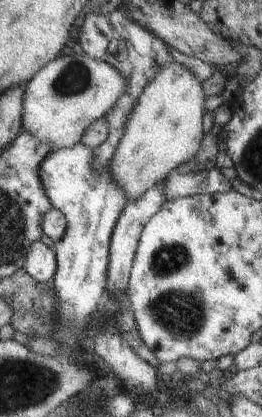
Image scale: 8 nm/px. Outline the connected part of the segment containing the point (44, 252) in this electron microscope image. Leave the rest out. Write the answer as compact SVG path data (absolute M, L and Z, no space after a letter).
M44 241L34 243L26 261L26 271L38 283L50 283L58 273L58 255L56 249L50 249Z

